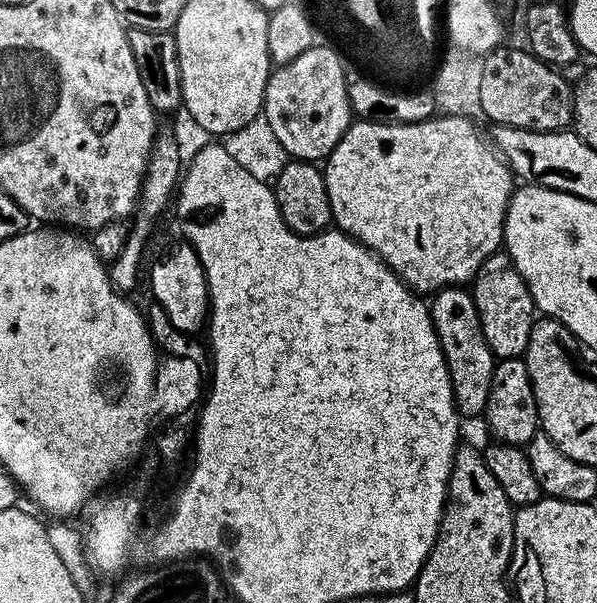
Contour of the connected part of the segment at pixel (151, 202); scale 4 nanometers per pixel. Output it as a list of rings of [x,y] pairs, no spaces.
[[[159,134],[156,140],[153,142],[152,153],[148,157],[148,165],[144,168],[144,178],[140,184],[140,200],[136,207],[136,212],[130,221],[130,228],[128,230],[128,238],[126,239],[126,245],[122,247],[122,255],[118,255],[118,259],[111,262],[107,266],[108,278],[112,281],[112,288],[117,289],[119,293],[125,295],[132,295],[132,292],[136,289],[136,284],[141,284],[142,281],[142,269],[140,273],[140,260],[144,257],[144,252],[148,249],[148,240],[152,237],[152,232],[156,229],[156,220],[163,215],[164,212],[169,212],[170,204],[174,199],[174,192],[177,190],[178,184],[182,176],[182,161],[180,165],[180,147],[176,143],[175,139]]]

